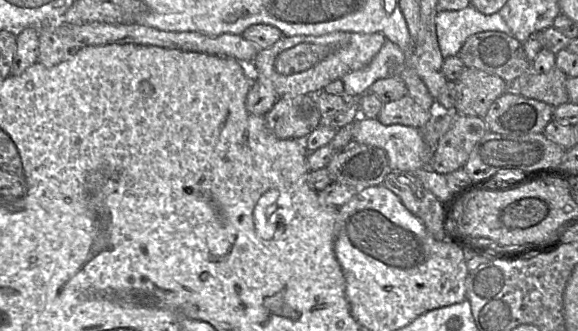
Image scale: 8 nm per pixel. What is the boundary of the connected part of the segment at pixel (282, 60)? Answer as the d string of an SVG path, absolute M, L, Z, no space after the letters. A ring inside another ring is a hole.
M300 43L282 51L275 58L278 73L289 75L308 70L337 50L337 44Z

